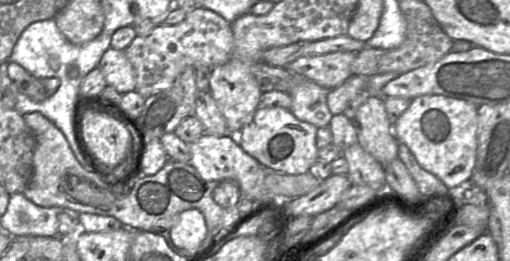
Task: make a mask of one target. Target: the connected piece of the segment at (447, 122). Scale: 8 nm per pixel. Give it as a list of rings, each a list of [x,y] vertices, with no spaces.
[[[421,95],[411,100],[410,106],[392,126],[392,130],[397,140],[410,149],[423,169],[435,175],[449,189],[452,189],[469,180],[475,167],[479,131],[477,111],[477,105],[462,99],[444,95]]]

